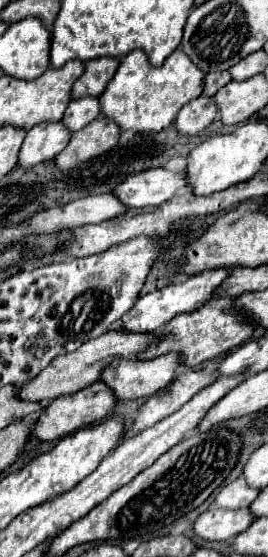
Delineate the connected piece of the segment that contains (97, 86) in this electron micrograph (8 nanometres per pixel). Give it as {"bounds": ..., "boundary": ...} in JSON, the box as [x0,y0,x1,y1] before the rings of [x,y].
{"bounds":[72,58,118,98],"boundary":[[[94,58],[94,62],[86,62],[86,72],[74,82],[72,98],[100,96],[106,90],[106,84],[114,78],[118,66],[118,58]]]}

